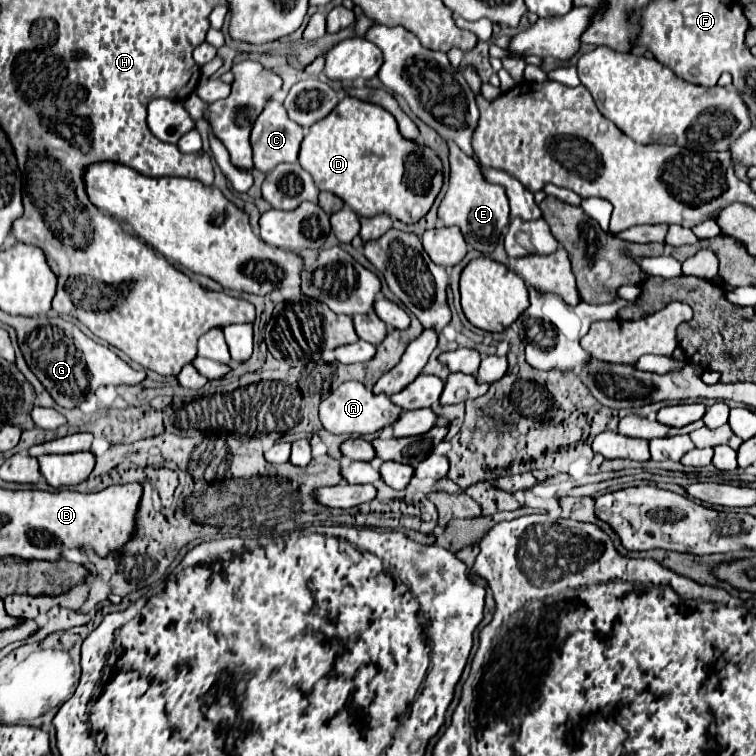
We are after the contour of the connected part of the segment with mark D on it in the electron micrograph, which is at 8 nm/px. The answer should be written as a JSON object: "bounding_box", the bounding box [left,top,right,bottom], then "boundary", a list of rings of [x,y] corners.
{"bounding_box":[299,97,437,225],"boundary":[[[345,97],[323,121],[315,123],[309,129],[301,145],[299,163],[315,179],[321,191],[329,191],[341,197],[345,205],[349,205],[359,217],[375,217],[381,213],[389,213],[389,217],[411,225],[427,215],[427,211],[431,209],[437,197],[437,193],[431,191],[431,181],[437,169],[435,165],[427,167],[425,155],[423,159],[413,159],[419,155],[421,155],[421,147],[399,133],[399,127],[391,113],[387,113],[379,105],[365,103],[355,97]]]}

